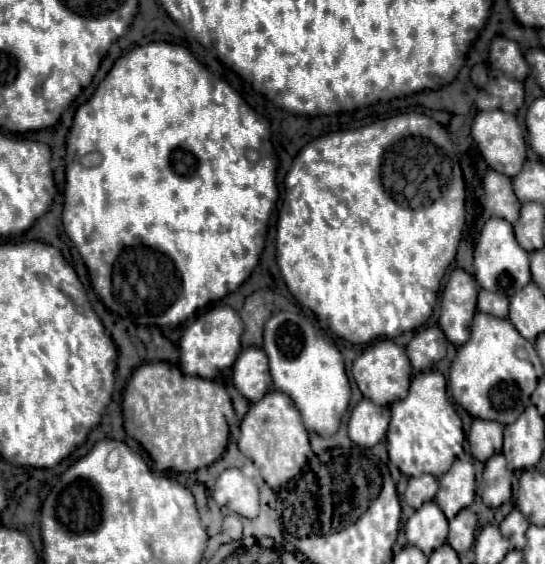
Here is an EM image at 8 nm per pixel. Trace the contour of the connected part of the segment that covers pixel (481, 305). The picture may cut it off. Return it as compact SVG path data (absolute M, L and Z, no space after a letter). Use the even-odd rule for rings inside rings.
M480 288L478 290L478 312L486 312L496 318L506 318L508 316L508 298L504 294L496 294L496 292L488 292Z

